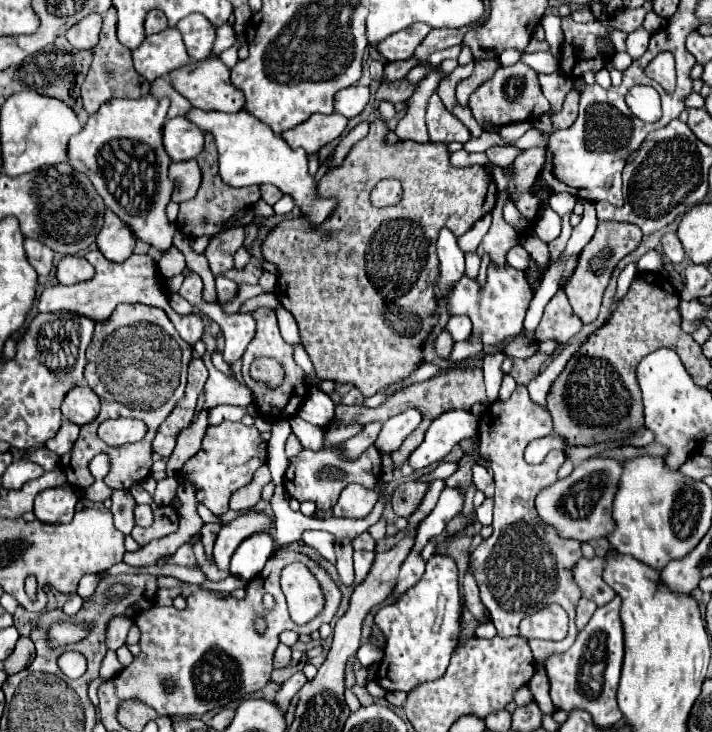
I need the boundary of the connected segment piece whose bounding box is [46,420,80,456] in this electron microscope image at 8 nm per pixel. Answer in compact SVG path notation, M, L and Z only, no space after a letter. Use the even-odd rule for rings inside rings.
M64 420L62 426L60 426L60 430L58 430L58 434L46 442L46 448L48 448L50 452L58 454L58 456L68 454L70 448L74 446L74 440L78 438L78 432L80 432L80 426Z

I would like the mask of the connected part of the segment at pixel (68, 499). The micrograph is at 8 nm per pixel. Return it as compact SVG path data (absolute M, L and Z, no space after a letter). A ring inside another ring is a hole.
M64 484L60 488L48 488L36 496L34 514L40 522L46 522L46 524L70 522L78 500L80 496L76 488L70 484Z

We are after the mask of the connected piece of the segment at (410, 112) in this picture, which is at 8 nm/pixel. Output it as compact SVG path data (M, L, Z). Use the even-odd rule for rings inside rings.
M432 70L428 76L424 76L416 84L416 90L408 100L408 110L406 110L404 118L398 122L398 128L396 128L396 134L398 134L400 140L414 140L414 142L420 142L420 144L430 142L426 122L424 122L424 114L426 114L428 98L438 88L440 78L442 76Z

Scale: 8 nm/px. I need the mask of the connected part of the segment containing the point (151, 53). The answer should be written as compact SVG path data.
M166 28L158 34L146 36L144 42L132 52L134 68L148 82L160 76L168 76L172 70L190 62L178 28Z

